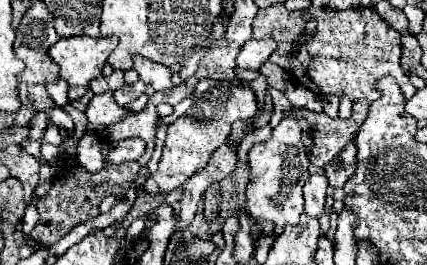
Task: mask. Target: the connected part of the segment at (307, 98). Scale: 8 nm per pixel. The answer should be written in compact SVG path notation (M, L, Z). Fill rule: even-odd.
M288 82L284 94L291 104L296 107L307 108L316 113L323 111L320 96L304 88L304 86L300 86L300 84Z

